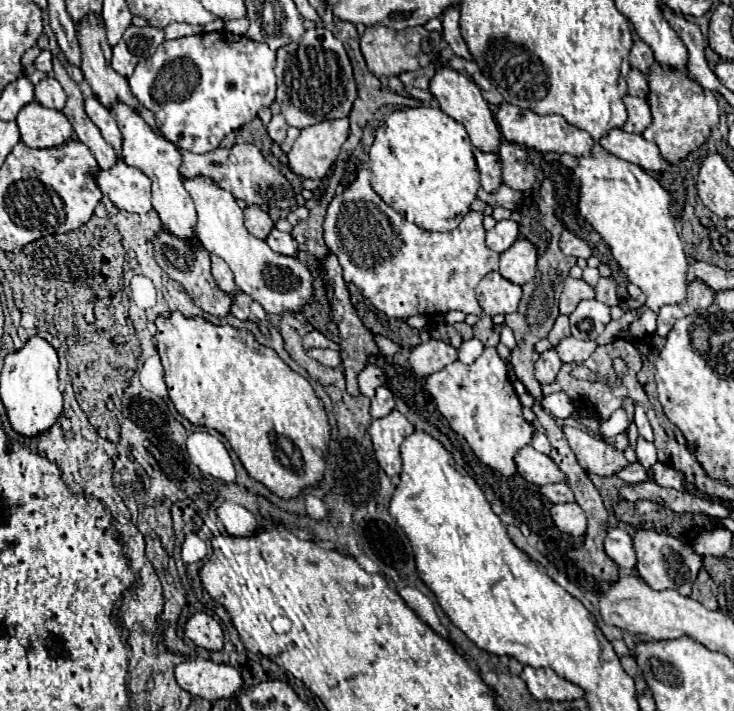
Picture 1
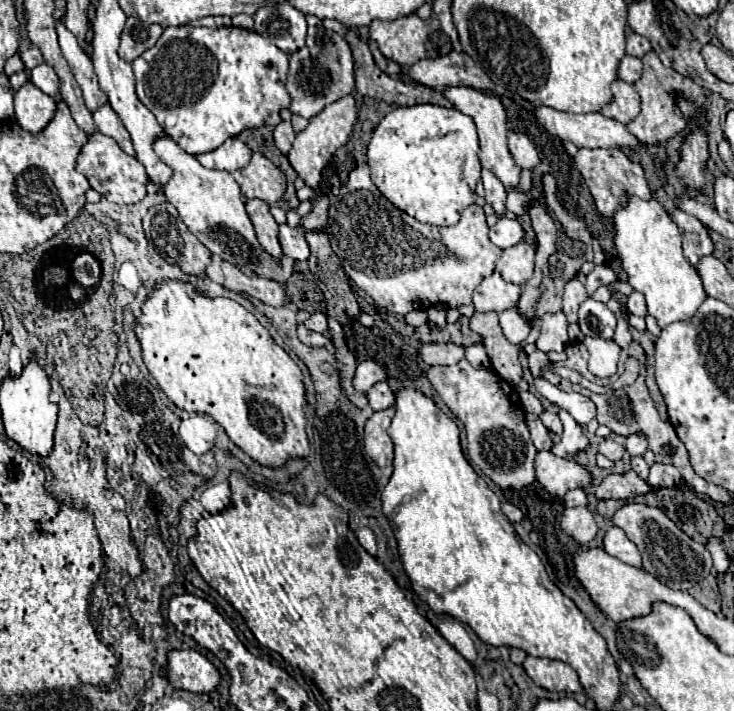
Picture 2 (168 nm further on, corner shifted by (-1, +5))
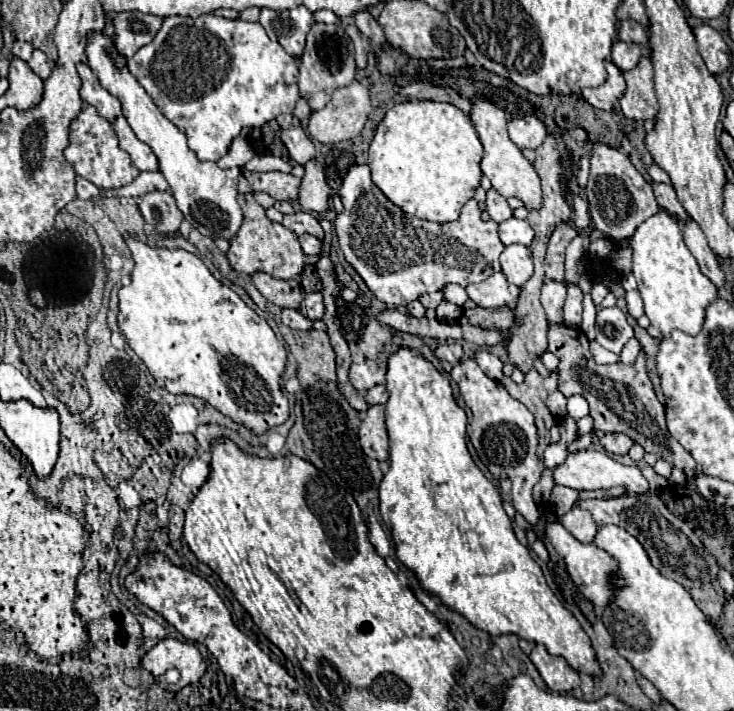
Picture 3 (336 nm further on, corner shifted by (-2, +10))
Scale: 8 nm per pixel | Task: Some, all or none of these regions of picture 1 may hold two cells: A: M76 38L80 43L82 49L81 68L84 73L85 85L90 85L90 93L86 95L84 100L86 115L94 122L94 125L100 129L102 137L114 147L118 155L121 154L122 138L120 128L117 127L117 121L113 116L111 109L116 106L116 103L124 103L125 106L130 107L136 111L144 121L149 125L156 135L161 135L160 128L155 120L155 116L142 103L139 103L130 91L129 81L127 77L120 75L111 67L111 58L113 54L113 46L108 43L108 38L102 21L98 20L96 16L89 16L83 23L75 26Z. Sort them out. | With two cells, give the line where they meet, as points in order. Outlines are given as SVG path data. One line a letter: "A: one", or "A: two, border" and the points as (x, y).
A: two, border (90, 93), (100, 101), (110, 110)

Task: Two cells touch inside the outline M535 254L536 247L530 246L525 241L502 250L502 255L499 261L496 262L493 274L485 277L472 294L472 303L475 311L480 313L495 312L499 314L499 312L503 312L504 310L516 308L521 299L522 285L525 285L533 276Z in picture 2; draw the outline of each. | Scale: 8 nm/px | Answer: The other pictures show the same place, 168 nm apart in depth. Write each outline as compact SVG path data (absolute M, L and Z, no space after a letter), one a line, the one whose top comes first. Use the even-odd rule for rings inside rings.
M521 241L511 248L502 250L494 271L501 274L503 280L522 287L533 276L535 254L536 247Z
M493 271L491 276L485 277L485 279L480 282L479 286L475 288L475 291L472 294L472 303L476 312L495 312L499 314L499 312L503 312L504 310L516 308L521 299L521 293L522 287L503 280L501 274Z

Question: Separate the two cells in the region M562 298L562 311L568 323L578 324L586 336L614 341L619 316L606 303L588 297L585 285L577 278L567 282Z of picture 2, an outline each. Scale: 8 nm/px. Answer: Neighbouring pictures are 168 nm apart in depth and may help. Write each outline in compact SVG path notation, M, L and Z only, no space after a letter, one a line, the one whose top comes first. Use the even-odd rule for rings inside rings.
M573 278L565 285L562 298L562 311L565 313L566 320L568 323L577 324L580 304L588 298L585 285L577 278Z
M588 297L580 304L577 324L586 336L614 341L618 319L619 316L613 313L606 303Z

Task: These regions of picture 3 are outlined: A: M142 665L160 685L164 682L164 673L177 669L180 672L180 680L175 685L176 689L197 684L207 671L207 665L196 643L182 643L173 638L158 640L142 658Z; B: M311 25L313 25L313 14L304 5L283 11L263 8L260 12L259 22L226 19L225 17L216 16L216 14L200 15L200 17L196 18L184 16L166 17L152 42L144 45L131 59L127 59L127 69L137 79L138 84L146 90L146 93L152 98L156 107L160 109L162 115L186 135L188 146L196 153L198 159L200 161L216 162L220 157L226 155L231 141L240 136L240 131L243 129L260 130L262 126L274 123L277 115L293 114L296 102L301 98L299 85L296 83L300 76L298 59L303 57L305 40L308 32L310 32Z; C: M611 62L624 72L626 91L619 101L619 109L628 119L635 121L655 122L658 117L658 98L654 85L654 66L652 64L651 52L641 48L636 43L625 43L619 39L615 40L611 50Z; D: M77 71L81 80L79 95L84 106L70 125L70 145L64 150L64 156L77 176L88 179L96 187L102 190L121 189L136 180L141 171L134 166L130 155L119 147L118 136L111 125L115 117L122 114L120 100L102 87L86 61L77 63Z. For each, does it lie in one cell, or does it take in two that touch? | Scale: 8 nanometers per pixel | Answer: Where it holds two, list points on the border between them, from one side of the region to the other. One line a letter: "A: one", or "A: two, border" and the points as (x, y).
A: one
B: two, border (259, 22), (272, 39), (297, 59)
C: two, border (644, 50), (637, 63), (624, 72)
D: two, border (84, 105), (90, 104), (107, 120), (111, 121)

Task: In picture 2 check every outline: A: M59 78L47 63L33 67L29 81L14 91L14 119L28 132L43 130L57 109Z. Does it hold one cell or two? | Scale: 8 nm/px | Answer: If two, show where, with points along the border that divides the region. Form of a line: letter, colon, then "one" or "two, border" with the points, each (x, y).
A: two, border (29, 81), (32, 81), (42, 91), (55, 99)

